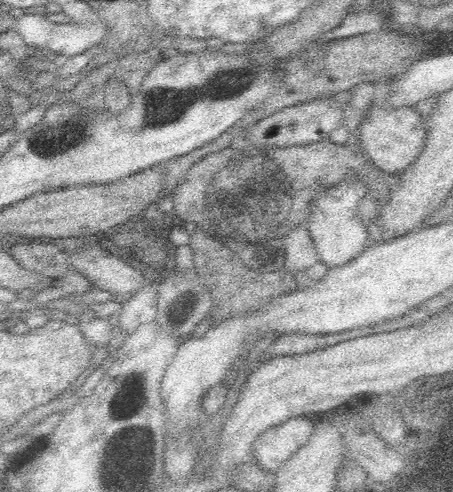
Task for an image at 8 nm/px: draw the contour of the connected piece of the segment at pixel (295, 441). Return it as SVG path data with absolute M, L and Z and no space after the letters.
M292 418L276 428L268 428L268 432L260 434L260 440L252 444L252 454L256 462L264 470L280 468L306 440L312 436L314 426L308 418Z

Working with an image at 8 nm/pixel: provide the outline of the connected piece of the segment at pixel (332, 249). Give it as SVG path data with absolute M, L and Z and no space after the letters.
M346 178L344 182L340 182L336 186L321 190L313 199L306 225L309 228L310 236L316 243L316 250L320 254L322 262L326 262L330 266L346 264L364 250L364 246L368 242L368 232L362 226L360 218L365 218L370 198L371 192L363 182Z

